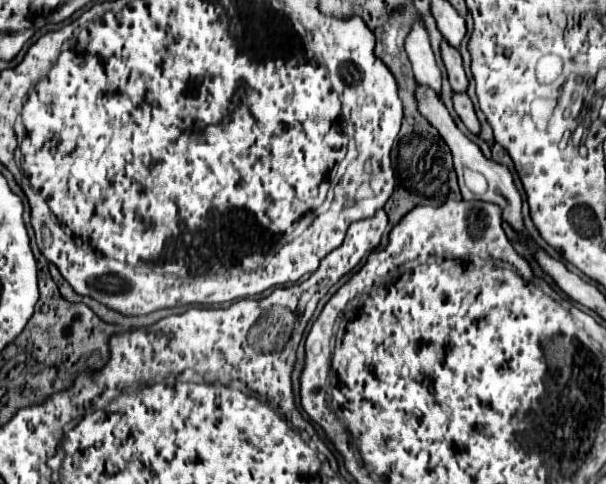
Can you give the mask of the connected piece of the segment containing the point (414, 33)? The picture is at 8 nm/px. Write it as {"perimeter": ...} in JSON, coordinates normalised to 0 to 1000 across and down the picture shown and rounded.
{"perimeter":[[[690,41],[680,50],[677,70],[670,74],[670,112],[680,128],[686,169],[713,178],[719,190],[726,190],[729,149],[719,136],[716,112],[710,99],[710,83],[706,83],[706,66],[703,66],[700,50]]]}

